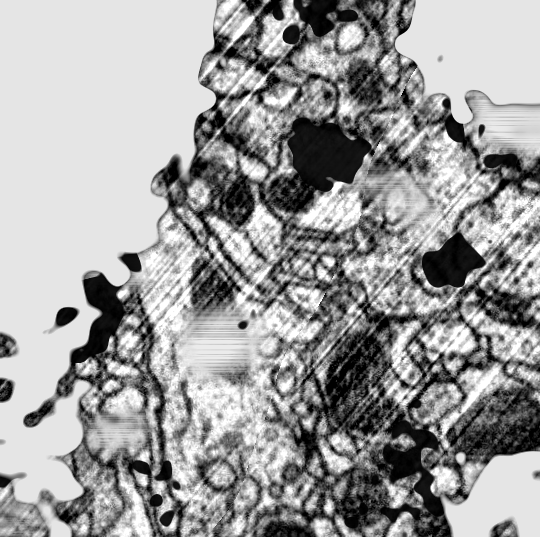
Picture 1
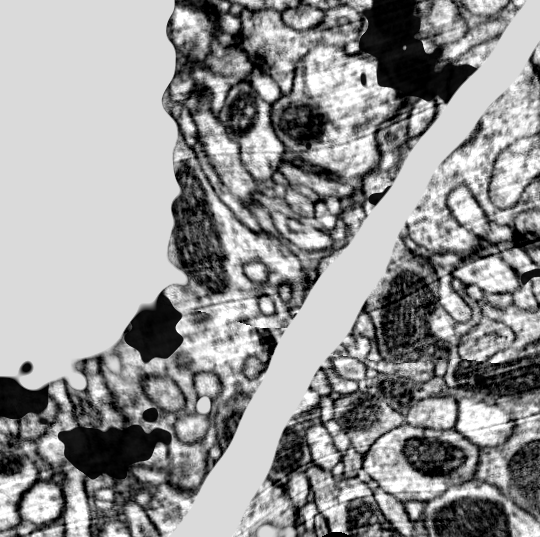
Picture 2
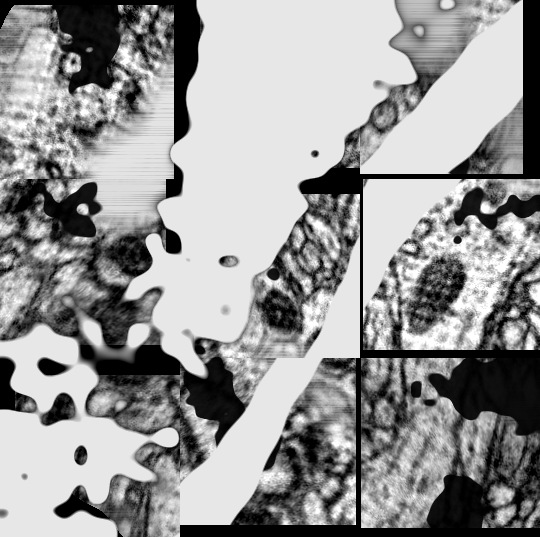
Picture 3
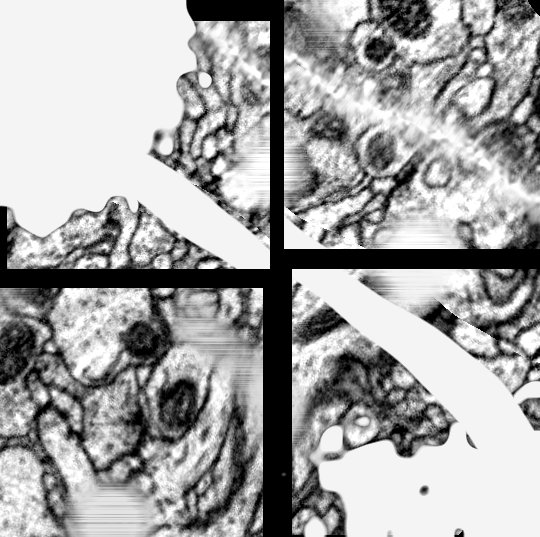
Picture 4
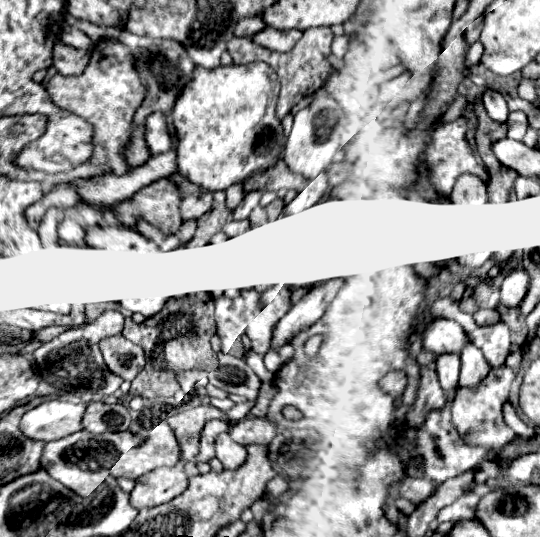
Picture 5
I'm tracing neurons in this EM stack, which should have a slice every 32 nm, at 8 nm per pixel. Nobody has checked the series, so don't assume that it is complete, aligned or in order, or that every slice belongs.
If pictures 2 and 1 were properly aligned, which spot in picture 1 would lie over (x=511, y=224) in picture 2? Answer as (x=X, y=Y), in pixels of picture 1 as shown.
(x=474, y=286)

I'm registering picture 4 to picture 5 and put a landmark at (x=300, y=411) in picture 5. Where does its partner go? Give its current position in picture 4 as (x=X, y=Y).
(x=438, y=183)

